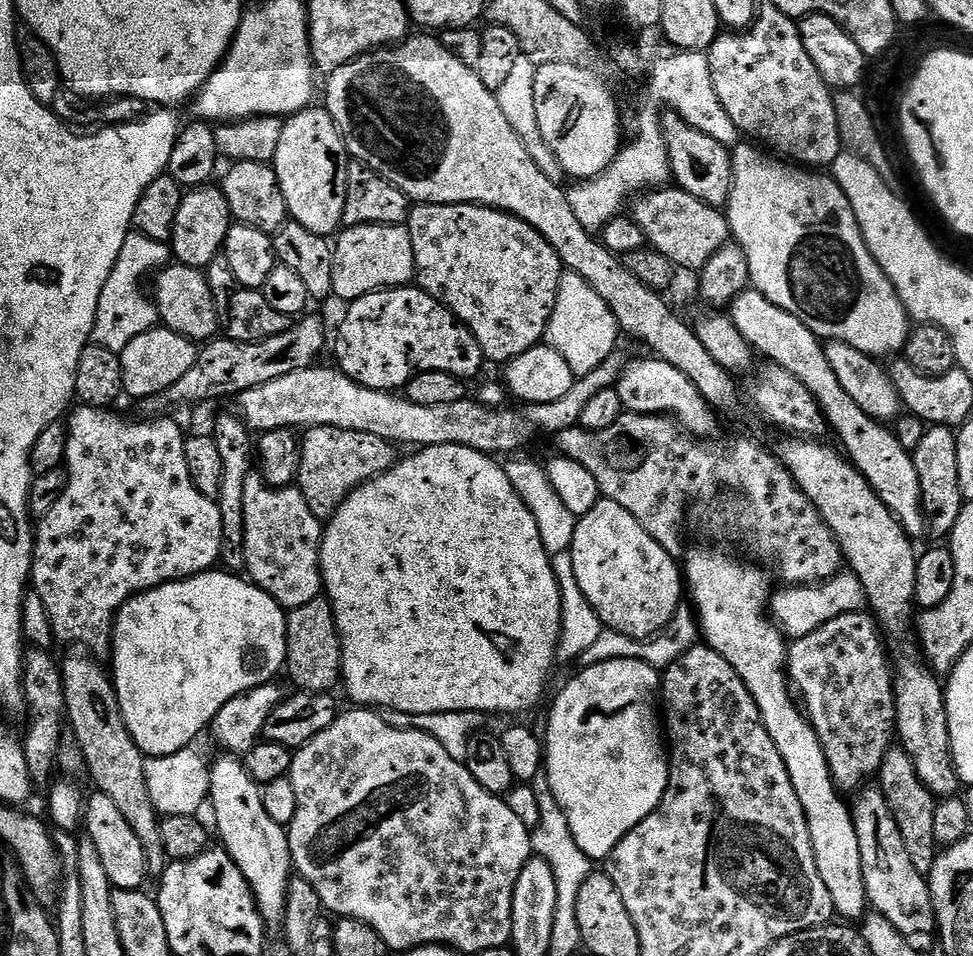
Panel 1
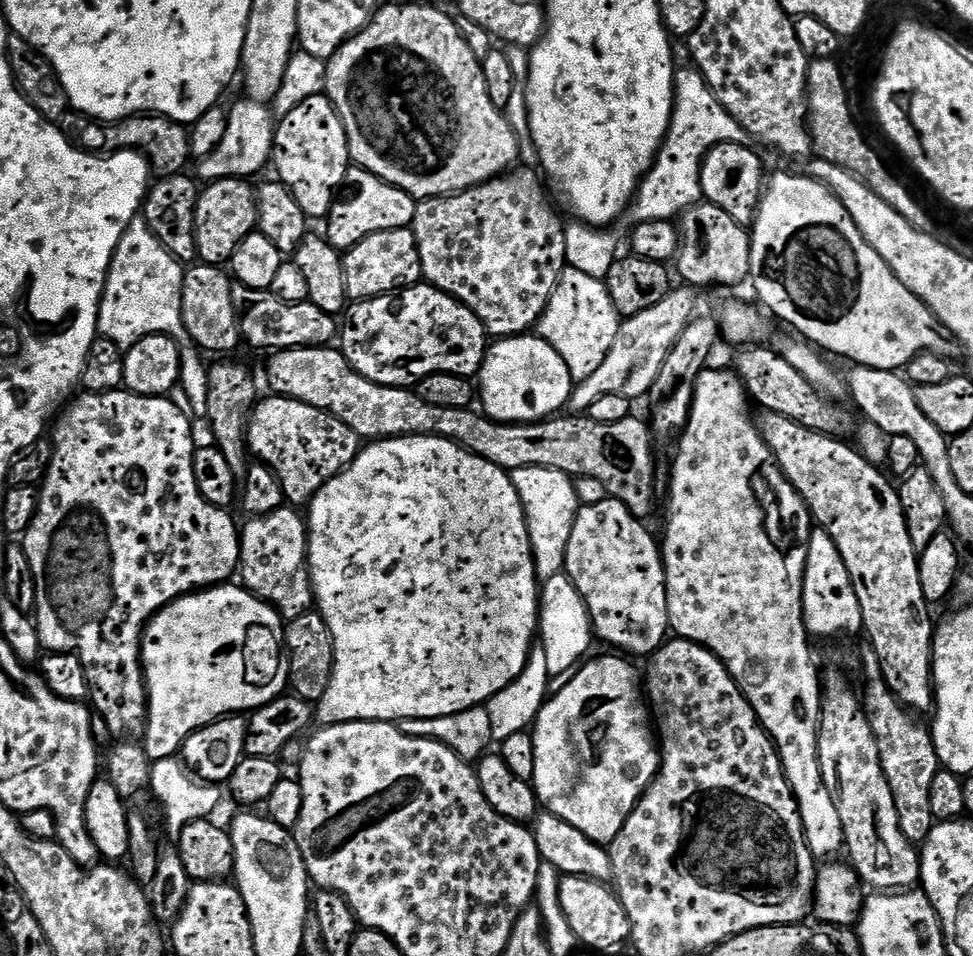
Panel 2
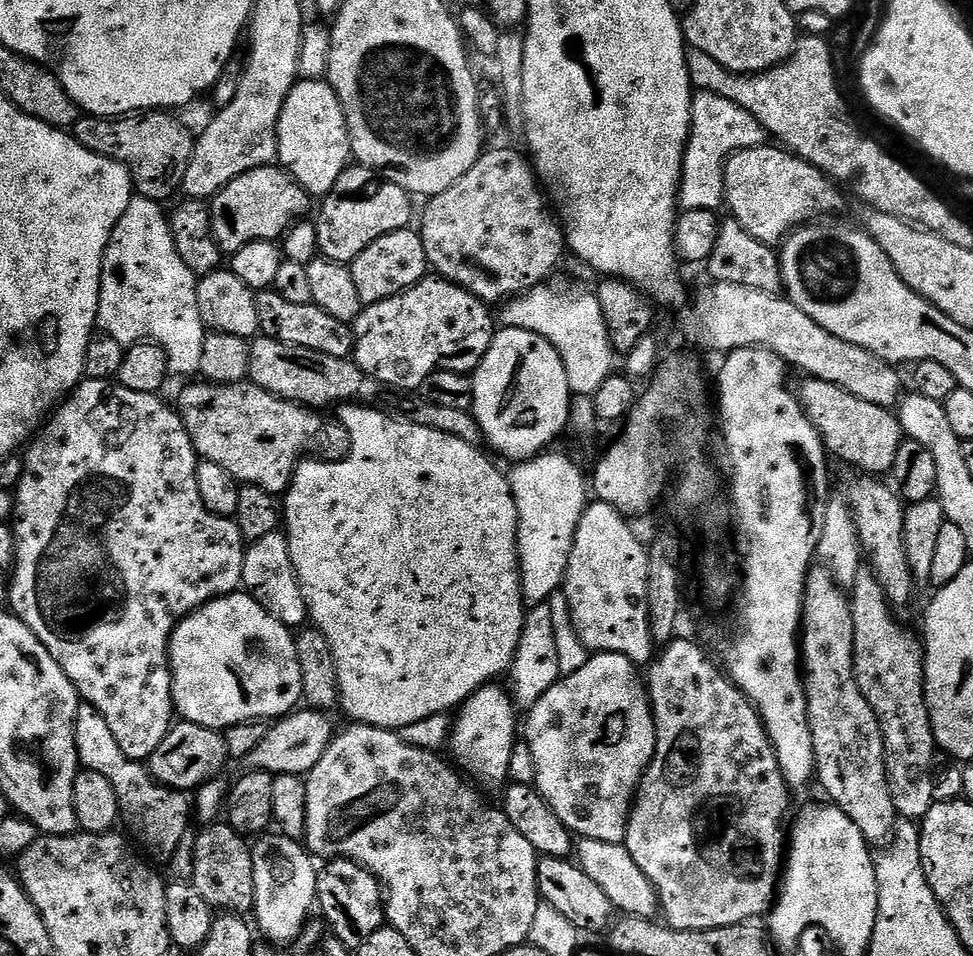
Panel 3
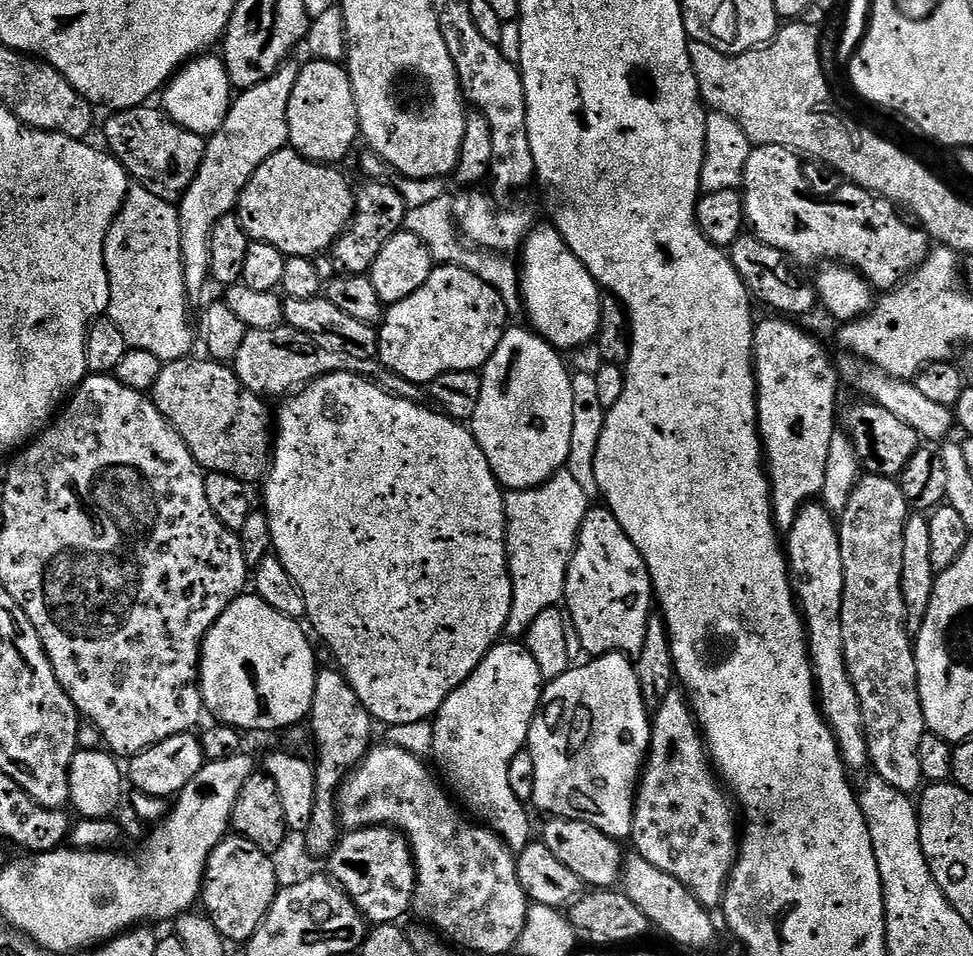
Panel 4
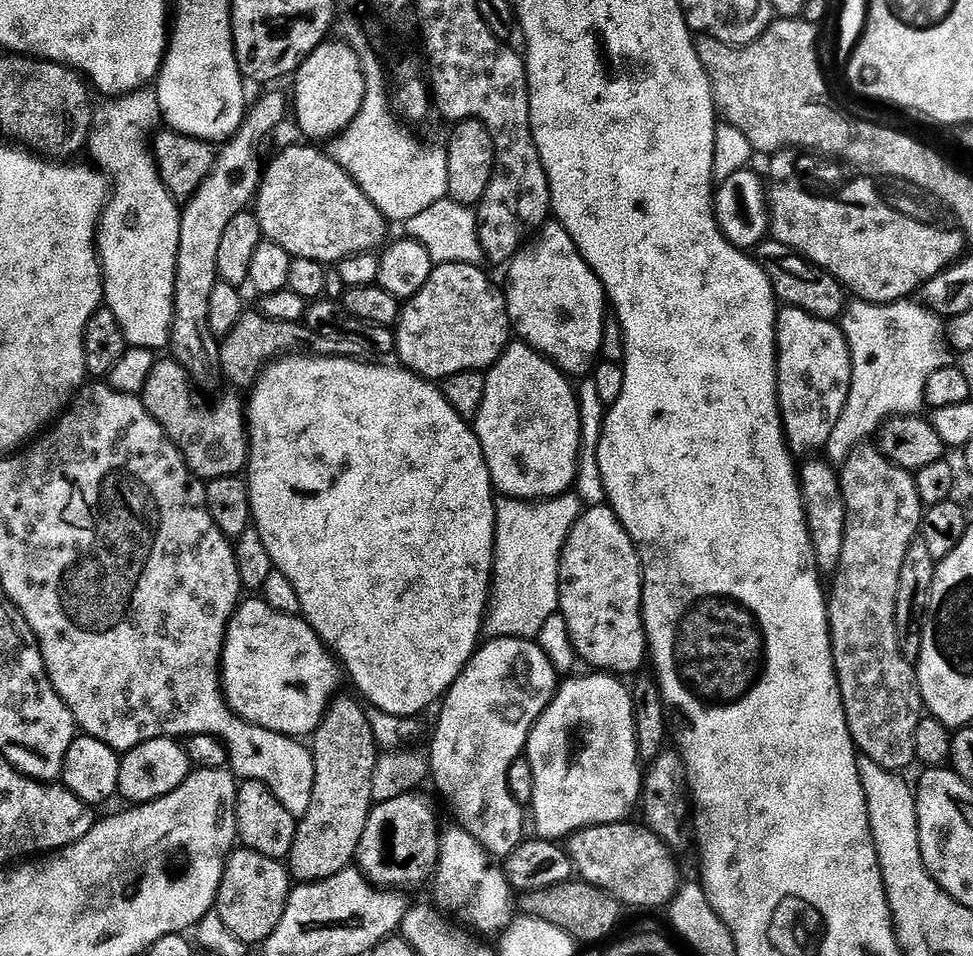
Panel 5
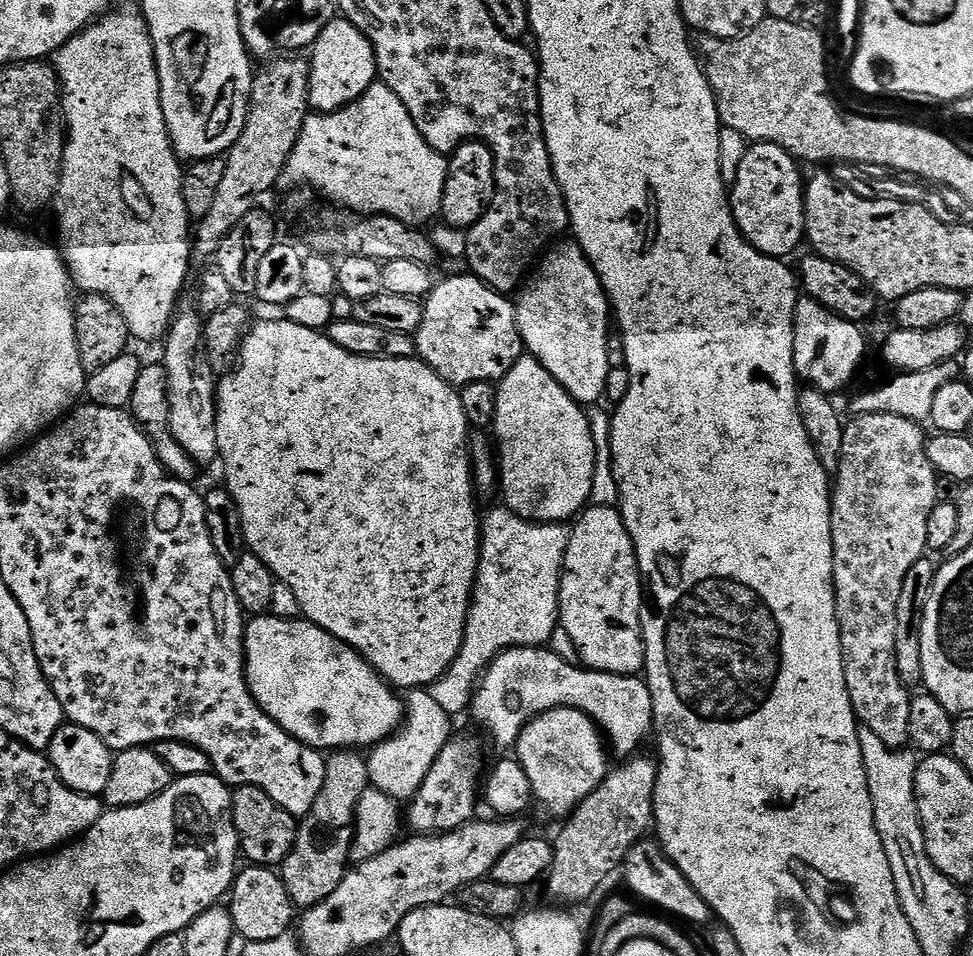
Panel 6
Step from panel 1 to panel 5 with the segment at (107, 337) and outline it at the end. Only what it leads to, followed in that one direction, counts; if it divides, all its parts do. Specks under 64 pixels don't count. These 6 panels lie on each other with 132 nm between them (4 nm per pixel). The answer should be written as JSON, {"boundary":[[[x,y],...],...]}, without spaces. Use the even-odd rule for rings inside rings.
{"boundary":[[[137,90],[103,102],[105,104],[101,108],[99,105],[93,111],[92,132],[88,135],[86,148],[89,153],[92,151],[91,163],[110,181],[110,195],[98,225],[98,255],[104,277],[104,304],[112,311],[114,318],[118,318],[131,347],[167,349],[172,338],[182,208],[162,182],[154,148],[150,143],[157,131],[156,123],[159,125],[162,120],[160,103],[152,90]]]}

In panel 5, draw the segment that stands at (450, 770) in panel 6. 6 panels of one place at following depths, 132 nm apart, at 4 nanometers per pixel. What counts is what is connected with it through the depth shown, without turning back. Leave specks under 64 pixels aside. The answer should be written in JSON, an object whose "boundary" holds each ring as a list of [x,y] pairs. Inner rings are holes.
{"boundary":[[[408,792],[402,797],[390,798],[389,801],[373,803],[372,813],[366,822],[366,830],[362,830],[362,842],[358,842],[355,863],[361,872],[386,890],[405,890],[414,884],[420,884],[424,879],[435,873],[436,865],[440,863],[440,838],[442,827],[436,821],[436,808],[416,792]]]}

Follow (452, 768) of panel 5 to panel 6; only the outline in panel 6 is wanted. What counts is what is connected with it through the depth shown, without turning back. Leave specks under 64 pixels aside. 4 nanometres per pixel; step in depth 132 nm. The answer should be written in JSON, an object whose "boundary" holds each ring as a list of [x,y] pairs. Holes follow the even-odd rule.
{"boundary":[[[548,646],[507,648],[502,655],[494,658],[488,671],[480,677],[476,695],[472,697],[470,716],[492,735],[492,740],[498,747],[511,749],[531,720],[555,708],[578,708],[581,712],[585,712],[606,737],[611,751],[613,753],[616,751],[620,758],[628,758],[639,753],[640,743],[647,736],[651,737],[654,732],[652,695],[647,683],[639,675],[619,676],[613,672],[594,672],[583,666],[563,661]]]}

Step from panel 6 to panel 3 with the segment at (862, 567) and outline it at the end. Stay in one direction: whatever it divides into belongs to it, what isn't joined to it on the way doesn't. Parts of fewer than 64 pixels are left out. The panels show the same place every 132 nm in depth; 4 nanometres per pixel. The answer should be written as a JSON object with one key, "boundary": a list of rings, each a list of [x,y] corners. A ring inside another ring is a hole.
{"boundary":[[[861,570],[858,576],[854,578],[854,586],[850,589],[850,599],[852,601],[852,617],[854,618],[854,674],[858,682],[858,690],[862,690],[866,702],[870,702],[870,710],[874,710],[874,714],[878,718],[878,726],[882,730],[886,778],[890,786],[890,794],[894,798],[896,815],[905,820],[920,822],[923,821],[924,816],[930,811],[932,805],[936,803],[936,799],[934,798],[934,782],[932,781],[932,760],[936,757],[938,751],[932,723],[928,717],[928,703],[924,697],[924,646],[921,637],[917,635],[917,633],[915,636],[910,629],[903,628],[903,626],[896,621],[895,614],[897,615],[897,613],[894,611],[893,605],[889,604],[888,595],[886,595],[883,586],[878,582],[875,572],[871,570]]]}

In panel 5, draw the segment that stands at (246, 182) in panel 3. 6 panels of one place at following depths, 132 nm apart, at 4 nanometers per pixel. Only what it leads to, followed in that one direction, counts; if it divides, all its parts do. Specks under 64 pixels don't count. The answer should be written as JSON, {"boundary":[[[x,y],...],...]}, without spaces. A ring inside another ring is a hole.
{"boundary":[[[308,146],[312,148],[288,148],[281,156],[276,156],[272,160],[272,165],[265,167],[262,172],[259,189],[254,197],[254,211],[258,222],[260,223],[260,231],[263,239],[280,244],[282,250],[286,250],[294,258],[314,258],[314,262],[322,262],[325,266],[339,265],[341,260],[347,256],[359,256],[361,254],[372,254],[377,250],[383,249],[386,244],[384,240],[384,227],[386,221],[384,215],[378,210],[378,206],[374,206],[374,202],[370,202],[370,198],[364,191],[355,184],[350,178],[350,174],[346,174],[346,170],[342,170],[342,166],[338,166],[338,162],[334,162],[331,155],[327,151],[319,152],[319,147]]]}

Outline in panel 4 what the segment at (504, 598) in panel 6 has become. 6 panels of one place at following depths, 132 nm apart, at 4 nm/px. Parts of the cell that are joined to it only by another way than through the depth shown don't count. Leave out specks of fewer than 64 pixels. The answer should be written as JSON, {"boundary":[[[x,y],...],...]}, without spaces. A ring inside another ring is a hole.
{"boundary":[[[557,474],[538,488],[509,491],[505,495],[508,573],[512,579],[512,605],[506,629],[509,637],[523,637],[544,610],[555,608],[563,601],[568,563],[589,507],[589,496],[567,474]]]}

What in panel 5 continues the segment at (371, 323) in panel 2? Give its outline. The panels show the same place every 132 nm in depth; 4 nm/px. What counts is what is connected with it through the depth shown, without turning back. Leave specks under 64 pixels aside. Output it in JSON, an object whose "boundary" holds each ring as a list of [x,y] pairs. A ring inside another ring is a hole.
{"boundary":[[[437,264],[432,269],[430,278],[426,282],[426,286],[422,286],[422,290],[418,290],[418,294],[414,294],[406,301],[400,310],[400,323],[396,325],[394,331],[396,333],[396,350],[395,355],[400,356],[399,363],[407,368],[409,372],[414,372],[418,376],[424,377],[426,380],[433,382],[442,382],[448,376],[453,376],[459,372],[484,372],[498,362],[498,358],[502,355],[505,348],[510,343],[510,321],[508,319],[508,301],[505,293],[496,289],[496,284],[490,277],[484,273],[483,267],[475,264]]]}

